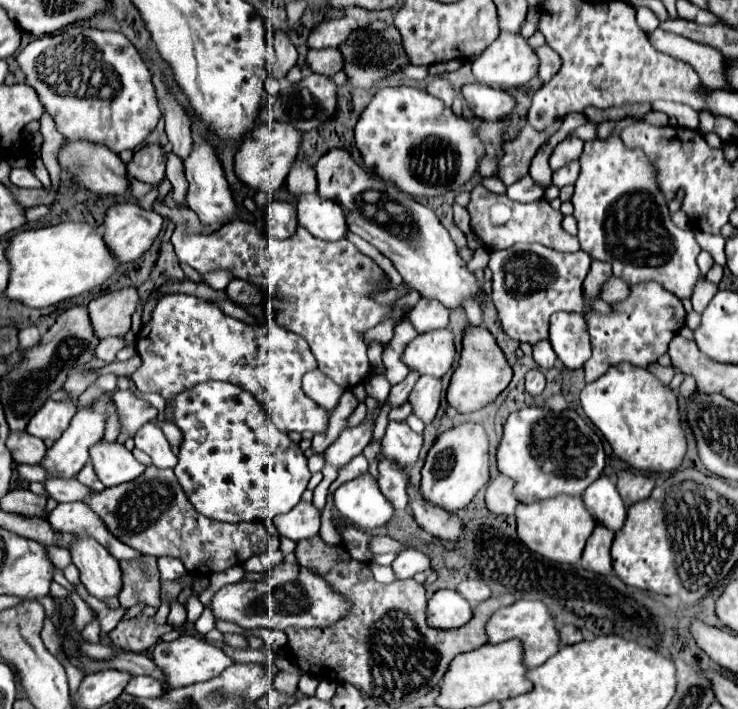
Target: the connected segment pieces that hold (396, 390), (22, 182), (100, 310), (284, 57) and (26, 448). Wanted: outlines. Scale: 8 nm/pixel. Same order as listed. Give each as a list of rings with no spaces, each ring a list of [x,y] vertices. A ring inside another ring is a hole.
[[[410,371],[402,383],[398,383],[398,385],[394,385],[394,387],[392,387],[390,397],[388,397],[388,401],[390,401],[390,405],[392,405],[392,407],[400,407],[402,403],[406,403],[406,401],[408,401],[408,395],[410,395],[412,387],[416,385],[418,377],[420,377],[420,373],[412,373],[412,371]]]
[[[12,169],[10,171],[10,181],[16,187],[42,187],[42,183],[30,173],[30,169]]]
[[[132,287],[112,291],[88,303],[88,313],[96,337],[104,339],[110,335],[124,335],[130,331],[130,319],[138,305],[138,293]]]
[[[276,29],[274,41],[272,38],[266,38],[266,40],[268,44],[274,45],[274,55],[276,55],[276,63],[273,66],[274,77],[284,79],[284,75],[296,65],[298,51],[296,51],[294,43],[290,41],[290,37],[282,29]]]
[[[12,431],[8,435],[8,441],[6,441],[12,457],[16,463],[28,463],[28,465],[38,465],[46,453],[46,447],[42,443],[42,439],[38,437],[32,437],[30,433],[26,431]]]

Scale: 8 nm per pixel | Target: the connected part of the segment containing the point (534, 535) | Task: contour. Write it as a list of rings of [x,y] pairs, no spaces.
[[[558,495],[552,499],[542,499],[536,503],[520,503],[516,507],[516,533],[518,539],[534,553],[556,561],[574,565],[580,561],[586,539],[594,529],[594,519],[582,503],[582,497]]]

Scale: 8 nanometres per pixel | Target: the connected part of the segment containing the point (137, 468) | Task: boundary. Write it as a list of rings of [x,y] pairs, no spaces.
[[[100,439],[100,443],[92,445],[90,459],[104,487],[114,487],[114,485],[132,481],[138,475],[142,475],[146,469],[146,465],[136,461],[134,455],[118,441],[110,443],[106,439]]]

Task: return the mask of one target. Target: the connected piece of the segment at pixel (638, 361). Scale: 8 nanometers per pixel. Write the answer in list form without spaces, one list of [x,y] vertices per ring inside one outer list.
[[[654,281],[634,285],[630,289],[630,297],[626,301],[612,305],[612,309],[614,311],[610,315],[594,313],[588,319],[588,333],[592,339],[592,357],[584,363],[586,383],[596,381],[600,375],[608,371],[608,367],[624,361],[638,367],[648,367],[660,355],[666,353],[668,343],[678,333],[678,329],[684,327],[684,319],[686,319],[682,301]]]

